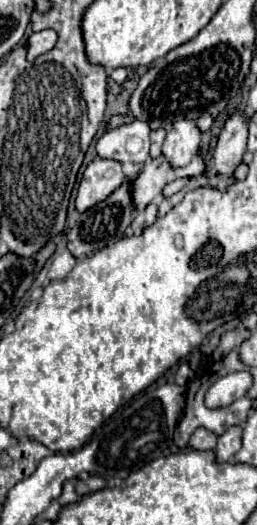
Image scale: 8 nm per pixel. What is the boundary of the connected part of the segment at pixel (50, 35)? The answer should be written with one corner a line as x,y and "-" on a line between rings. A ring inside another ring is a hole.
42,29
42,31
32,33
32,35
28,37
26,49
28,49
28,53
34,53
34,59
36,59
38,55
50,51
50,49
56,45
56,39
58,39
56,31
52,31
52,29

